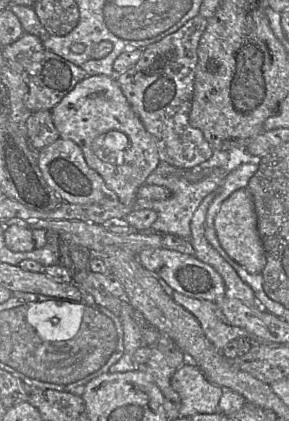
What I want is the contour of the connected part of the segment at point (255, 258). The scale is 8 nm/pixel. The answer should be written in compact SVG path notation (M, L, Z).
M247 187L234 191L222 202L214 219L214 228L221 247L232 260L249 273L262 273L266 265L266 254L258 233L253 199Z

